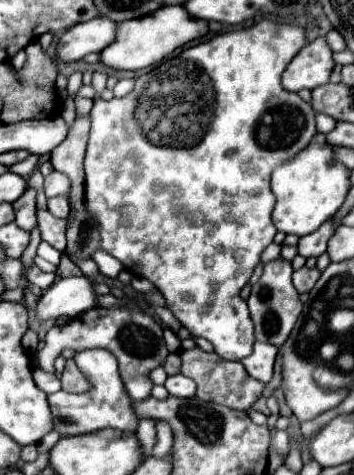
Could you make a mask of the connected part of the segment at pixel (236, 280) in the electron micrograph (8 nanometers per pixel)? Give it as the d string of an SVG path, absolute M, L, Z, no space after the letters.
M261 20L253 24L251 28L217 34L209 42L201 42L197 46L183 50L177 58L165 60L159 66L155 66L151 72L139 76L135 80L135 88L131 94L123 98L113 98L109 102L103 98L97 98L91 110L91 136L89 136L87 154L85 154L85 174L87 174L85 176L85 206L99 224L101 248L113 258L117 258L127 270L131 270L131 274L153 282L157 290L165 296L169 310L191 332L191 336L207 338L223 360L243 360L245 356L253 352L253 342L255 342L253 324L247 310L247 302L241 300L239 292L251 278L255 266L261 262L259 260L261 252L273 242L277 234L271 222L271 212L275 204L275 196L269 188L271 170L279 164L289 162L293 156L305 150L309 142L313 140L313 136L317 134L315 112L311 104L303 102L297 94L287 92L281 86L283 70L305 44L307 44L305 30L301 26L273 24L271 20Z

